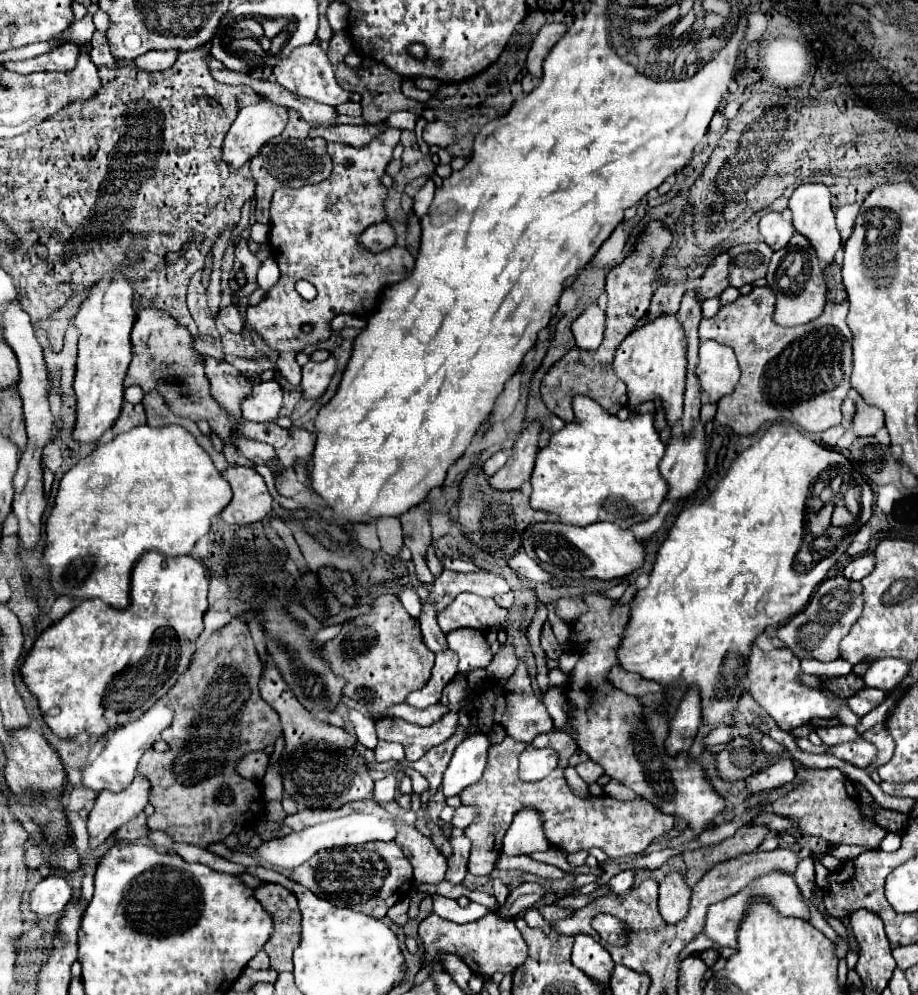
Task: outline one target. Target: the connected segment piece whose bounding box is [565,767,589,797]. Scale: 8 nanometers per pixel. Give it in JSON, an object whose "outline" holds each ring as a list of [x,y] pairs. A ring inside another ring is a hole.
{"outline":[[[567,767],[567,769],[565,769],[565,779],[567,779],[569,787],[571,787],[575,793],[583,793],[583,795],[587,795],[587,797],[589,797],[587,783],[585,783],[577,773],[575,773],[575,769],[573,769],[573,767]]]}

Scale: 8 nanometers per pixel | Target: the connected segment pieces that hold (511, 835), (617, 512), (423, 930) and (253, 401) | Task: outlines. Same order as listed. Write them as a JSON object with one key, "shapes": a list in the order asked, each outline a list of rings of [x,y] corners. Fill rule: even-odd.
{"shapes":[[[[531,807],[521,809],[515,815],[515,821],[507,829],[503,839],[503,851],[507,855],[519,853],[533,853],[533,851],[547,851],[551,843],[545,837],[543,823],[539,821],[539,813]]],[[[575,397],[573,401],[575,421],[567,423],[561,431],[553,433],[547,447],[537,453],[535,469],[531,475],[531,505],[559,515],[559,521],[571,525],[591,525],[597,521],[609,521],[621,529],[631,529],[635,523],[653,517],[663,499],[669,493],[669,483],[659,471],[659,461],[665,455],[665,445],[653,427],[653,415],[631,415],[619,421],[615,415],[607,415],[589,397]]],[[[435,913],[425,917],[419,923],[419,939],[427,949],[425,961],[437,961],[437,951],[447,951],[459,955],[471,969],[477,969],[477,974],[492,977],[495,973],[508,974],[525,963],[525,957],[529,955],[529,947],[523,941],[521,933],[517,931],[515,923],[511,919],[501,919],[497,913],[489,913],[473,923],[453,923],[447,921]]],[[[271,379],[253,385],[251,397],[243,403],[243,417],[255,423],[275,423],[283,407],[283,387]]]]}

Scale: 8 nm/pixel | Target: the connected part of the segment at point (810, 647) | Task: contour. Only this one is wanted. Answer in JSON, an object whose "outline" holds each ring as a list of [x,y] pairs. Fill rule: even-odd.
{"outline":[[[835,575],[825,579],[815,595],[809,599],[809,605],[803,613],[795,615],[789,623],[779,627],[777,637],[785,643],[787,649],[799,659],[817,659],[817,661],[837,661],[841,657],[841,641],[849,633],[849,629],[859,621],[863,613],[863,585],[859,581],[851,581],[843,575]]]}

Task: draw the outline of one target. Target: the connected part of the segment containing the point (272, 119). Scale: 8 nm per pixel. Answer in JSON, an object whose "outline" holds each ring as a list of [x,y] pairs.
{"outline":[[[261,97],[261,101],[257,105],[249,105],[249,107],[243,107],[237,115],[237,119],[233,121],[227,137],[225,137],[225,143],[223,143],[223,159],[233,165],[233,167],[241,167],[247,159],[251,159],[255,153],[259,153],[259,149],[275,135],[281,135],[281,131],[285,129],[289,121],[289,115],[287,115],[287,109],[281,107],[281,105],[275,105],[271,103],[267,97]]]}

